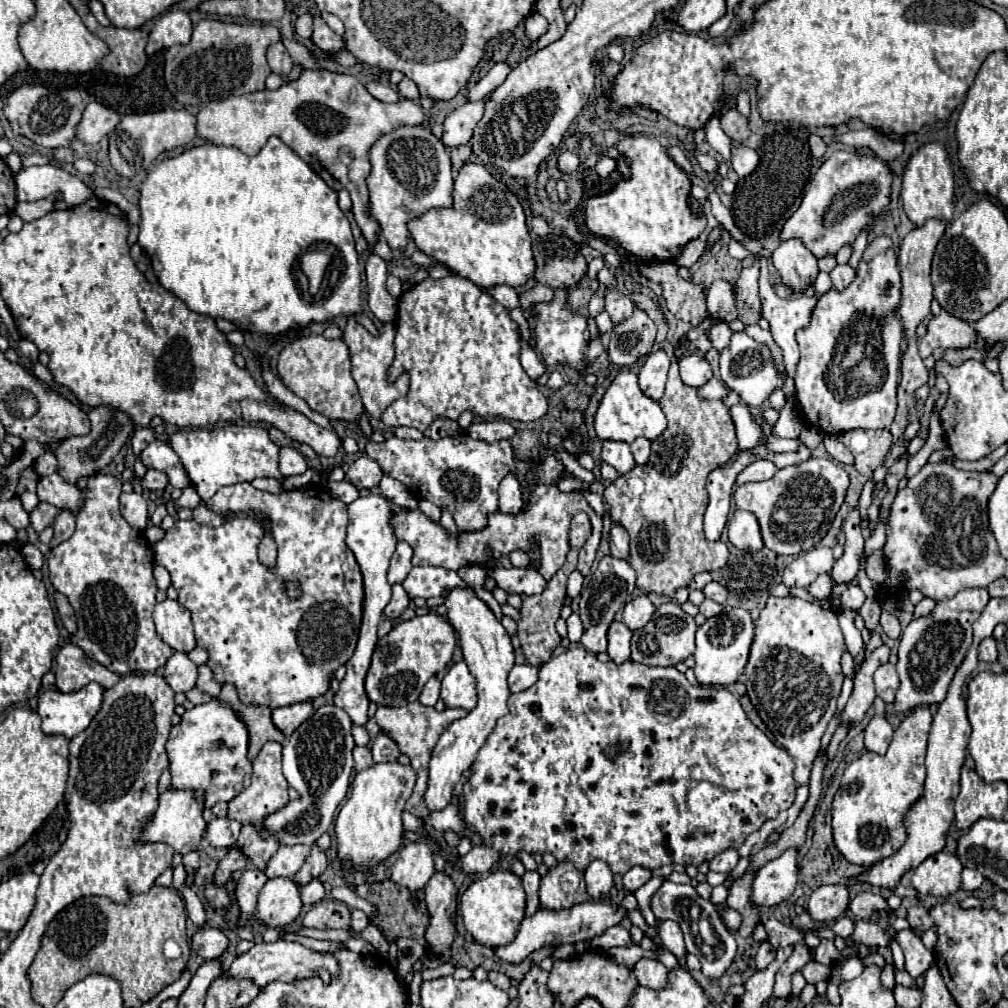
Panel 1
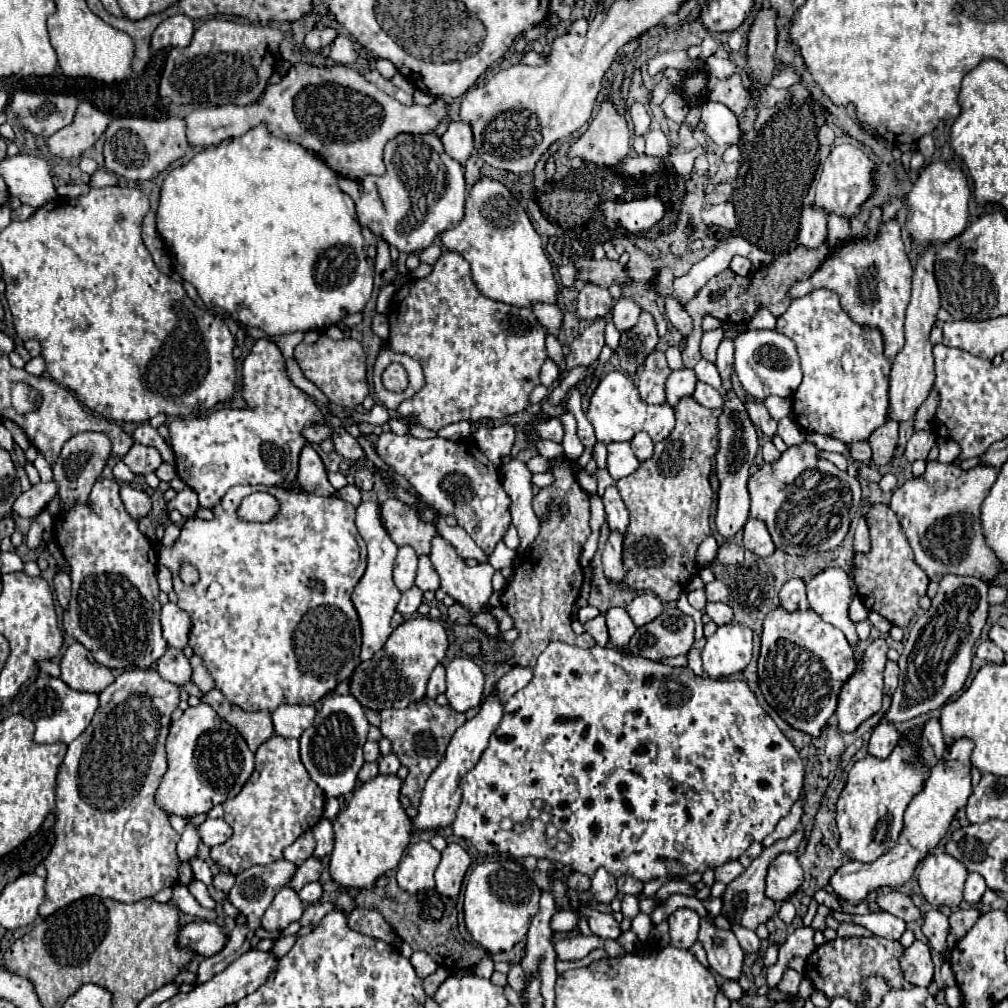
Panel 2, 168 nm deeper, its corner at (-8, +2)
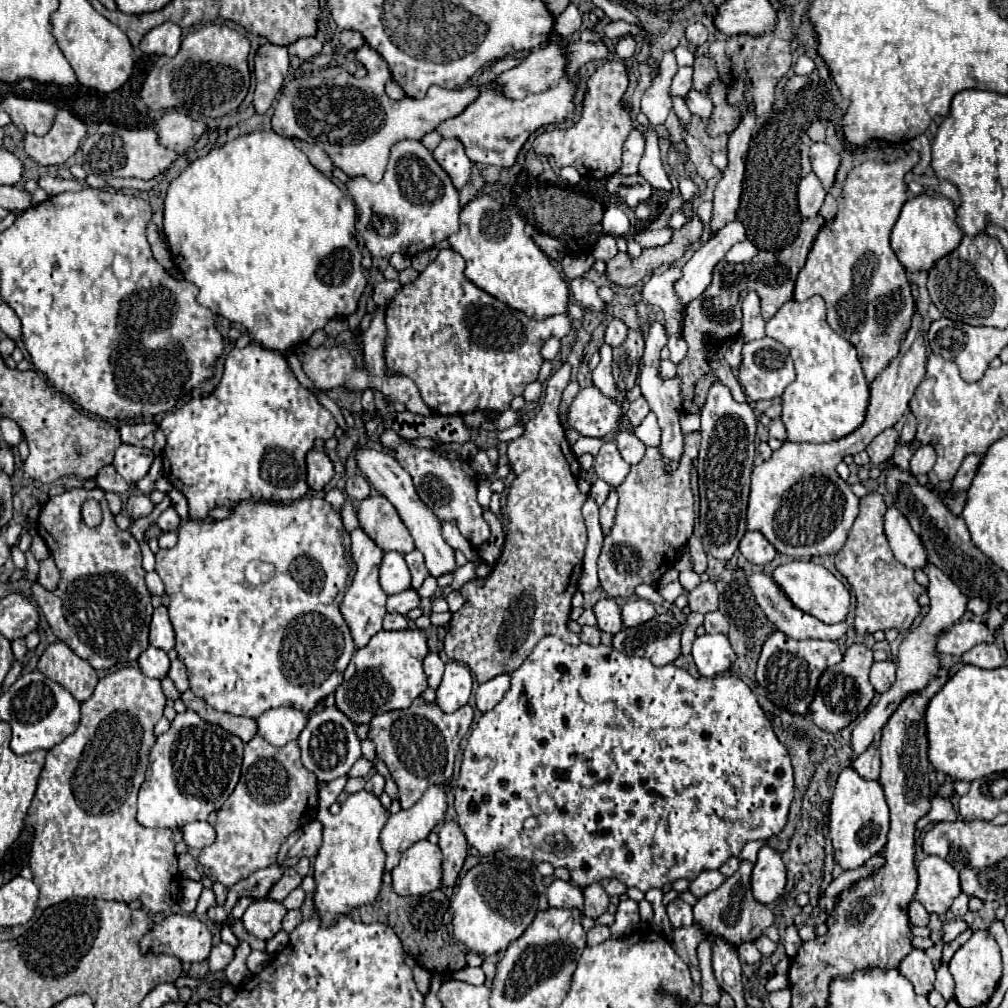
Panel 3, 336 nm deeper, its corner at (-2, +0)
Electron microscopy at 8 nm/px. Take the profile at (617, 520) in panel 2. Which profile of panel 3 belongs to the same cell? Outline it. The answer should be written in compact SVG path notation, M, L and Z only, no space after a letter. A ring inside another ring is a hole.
M595 479L593 485L591 485L591 491L589 491L589 497L595 499L597 505L603 505L607 495L609 495L609 491L611 491L611 487L607 483L603 483L603 479Z

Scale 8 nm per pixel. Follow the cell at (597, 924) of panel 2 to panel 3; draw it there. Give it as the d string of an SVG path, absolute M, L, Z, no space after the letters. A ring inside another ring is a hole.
M555 879L547 887L547 897L549 897L551 907L579 907L579 909L583 909L583 893L573 883Z

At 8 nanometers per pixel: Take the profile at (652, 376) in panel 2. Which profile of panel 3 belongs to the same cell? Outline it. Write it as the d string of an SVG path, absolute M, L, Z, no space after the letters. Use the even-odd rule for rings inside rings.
M639 397L639 399L629 403L629 409L625 411L625 419L629 421L631 429L635 429L645 419L647 413L649 413L649 405L647 405L647 401L643 397Z

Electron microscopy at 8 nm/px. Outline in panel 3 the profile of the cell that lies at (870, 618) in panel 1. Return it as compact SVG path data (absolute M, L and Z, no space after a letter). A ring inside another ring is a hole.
M851 645L843 653L841 663L831 665L823 671L823 675L819 677L813 701L809 705L809 713L815 725L819 725L823 731L837 733L843 727L847 727L851 721L855 721L857 715L867 709L867 705L871 703L875 695L875 689L869 683L871 665L873 665L873 651L865 645Z

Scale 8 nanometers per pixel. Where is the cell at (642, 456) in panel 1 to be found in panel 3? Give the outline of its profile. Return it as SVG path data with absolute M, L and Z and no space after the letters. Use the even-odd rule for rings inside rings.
M619 431L617 433L617 449L621 453L621 457L633 465L633 463L639 463L645 455L645 445L629 431Z

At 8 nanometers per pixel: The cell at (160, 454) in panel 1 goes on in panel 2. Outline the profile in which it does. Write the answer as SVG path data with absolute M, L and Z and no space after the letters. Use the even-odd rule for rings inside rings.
M135 443L129 453L125 455L125 465L137 473L137 475L147 475L149 471L155 471L163 461L161 461L161 455L157 449L153 447L145 447L145 445L139 445Z

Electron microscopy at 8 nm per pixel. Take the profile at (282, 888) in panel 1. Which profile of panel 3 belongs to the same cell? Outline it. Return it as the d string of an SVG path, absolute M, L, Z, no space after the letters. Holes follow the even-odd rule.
M259 899L243 913L243 925L249 935L269 941L275 933L281 931L281 919L285 913L287 909L279 901Z

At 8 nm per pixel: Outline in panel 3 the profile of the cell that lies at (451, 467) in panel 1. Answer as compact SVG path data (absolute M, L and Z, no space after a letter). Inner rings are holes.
M387 429L381 435L381 443L389 449L395 451L395 459L401 463L401 467L413 477L417 495L421 497L421 501L435 513L435 517L445 523L453 523L459 527L459 531L463 533L463 537L475 547L479 549L483 545L483 541L489 539L491 531L489 525L483 519L483 509L477 503L477 483L475 483L475 473L469 467L467 461L455 459L449 461L441 455L437 455L433 449L419 449L419 447L411 447L405 439L401 439L395 431Z

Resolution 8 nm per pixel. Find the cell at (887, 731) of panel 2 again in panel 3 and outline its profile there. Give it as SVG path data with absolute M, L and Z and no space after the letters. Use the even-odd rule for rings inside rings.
M869 747L863 755L859 755L853 761L853 769L867 781L879 779L879 767L881 767L881 759L879 759L877 747Z

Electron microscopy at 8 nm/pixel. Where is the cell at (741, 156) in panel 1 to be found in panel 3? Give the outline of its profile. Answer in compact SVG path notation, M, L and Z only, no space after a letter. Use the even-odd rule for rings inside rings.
M691 89L685 97L683 97L685 105L689 107L689 111L701 119L707 119L707 115L711 115L711 99L705 93L699 93L697 89Z

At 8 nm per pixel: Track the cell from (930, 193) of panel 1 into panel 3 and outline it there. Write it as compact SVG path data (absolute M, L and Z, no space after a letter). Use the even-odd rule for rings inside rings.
M919 195L909 199L891 231L891 249L907 271L929 271L943 255L949 255L961 243L961 229L955 223L955 205L941 195Z

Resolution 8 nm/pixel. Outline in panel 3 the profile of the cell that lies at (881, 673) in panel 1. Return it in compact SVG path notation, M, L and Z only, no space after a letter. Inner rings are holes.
M877 661L871 667L871 685L877 693L885 693L895 683L897 665L893 661Z

